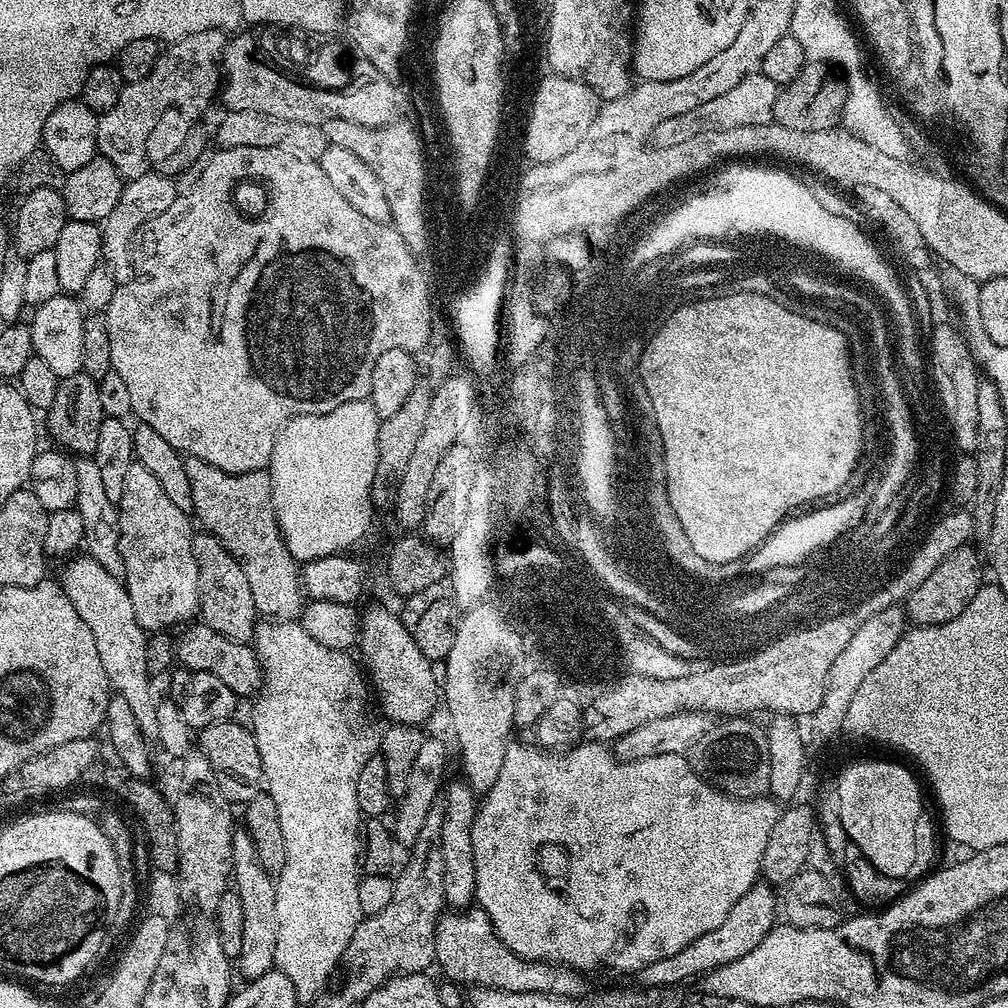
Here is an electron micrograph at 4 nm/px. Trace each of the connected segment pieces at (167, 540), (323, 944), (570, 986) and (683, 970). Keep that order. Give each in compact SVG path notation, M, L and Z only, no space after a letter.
M135 462L126 473L126 483L122 489L122 498L118 507L120 510L120 553L124 567L122 580L130 594L130 602L134 602L134 618L138 618L140 625L149 633L172 630L175 624L183 625L191 621L200 611L198 562L194 562L192 549L193 517L189 513L178 510L178 506L174 506L174 501L167 496L166 490L162 490L158 478L154 478L154 474L146 470L146 466Z
M277 620L275 622L260 622L256 625L254 633L254 647L256 656L260 659L260 666L264 670L264 687L255 697L256 705L252 708L252 721L250 727L258 742L258 754L262 754L262 770L264 771L264 788L274 798L274 806L278 806L278 823L282 826L282 838L286 838L286 866L275 877L276 902L278 905L278 946L274 946L274 958L276 959L275 971L286 974L290 982L294 984L294 994L302 1002L312 1000L328 984L332 971L340 964L340 959L345 959L350 938L354 938L354 930L360 925L361 914L358 906L358 869L356 855L358 854L358 826L362 819L362 813L358 806L358 774L362 766L370 757L377 755L380 747L380 732L372 721L372 712L368 709L368 694L370 696L370 684L362 671L361 665L348 657L347 651L330 646L322 646L322 642L314 642L310 634L299 622L290 620Z
M469 906L452 910L440 917L436 927L435 963L445 972L449 981L461 986L514 990L526 994L550 994L584 998L589 995L585 973L566 964L548 964L544 960L527 960L501 942L486 910Z
M767 882L753 884L750 890L746 890L746 894L742 898L738 898L738 902L734 902L734 907L730 909L730 914L726 914L726 922L722 922L722 926L702 934L702 938L694 938L694 942L690 942L690 946L686 946L683 950L678 950L678 954L670 954L670 958L662 958L662 962L650 962L650 966L635 973L634 980L640 983L637 985L653 990L652 988L668 988L671 984L684 984L687 980L694 979L695 976L696 979L703 978L710 970L714 970L718 966L726 966L730 962L742 958L742 954L750 954L750 950L754 950L754 946L758 946L758 942L762 942L762 938L766 938L768 931L777 923L778 896L777 893L775 896L772 892L775 892L773 885Z

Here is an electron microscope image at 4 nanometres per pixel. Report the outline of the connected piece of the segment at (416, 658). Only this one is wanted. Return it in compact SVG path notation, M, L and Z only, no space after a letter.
M382 606L372 607L361 615L359 648L361 661L375 695L376 692L379 695L386 720L393 724L423 725L422 722L433 712L436 700L438 704L440 684L433 661L418 649L403 619Z

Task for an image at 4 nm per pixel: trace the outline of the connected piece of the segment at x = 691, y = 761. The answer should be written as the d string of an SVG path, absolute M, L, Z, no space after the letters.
M724 718L721 724L713 723L698 742L686 753L688 765L704 777L705 780L716 785L721 792L728 796L735 796L737 800L752 800L755 796L762 796L768 792L770 786L770 759L767 745L767 734L763 727L755 724L752 718Z

